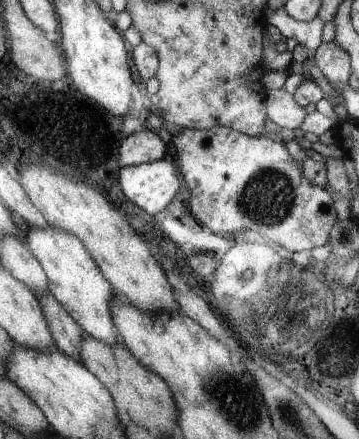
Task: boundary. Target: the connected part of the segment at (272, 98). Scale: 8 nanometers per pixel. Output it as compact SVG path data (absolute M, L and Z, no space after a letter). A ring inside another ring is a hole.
M283 89L267 90L265 106L267 106L268 118L271 118L271 122L282 129L297 130L308 114L304 107L297 104L293 94L289 94Z

